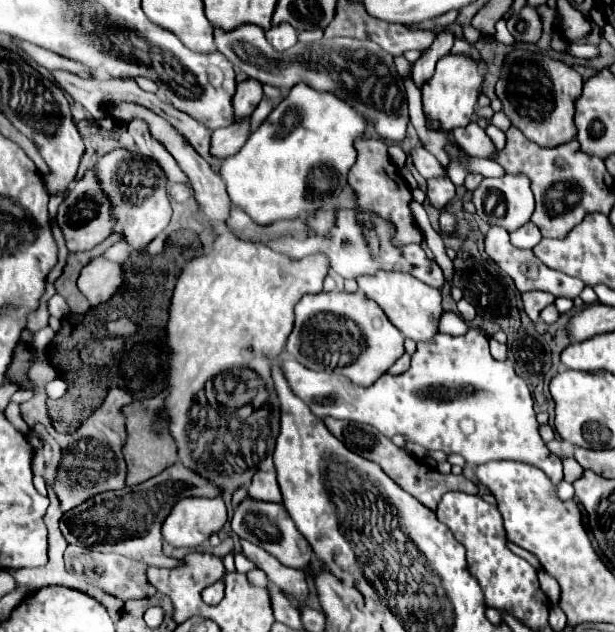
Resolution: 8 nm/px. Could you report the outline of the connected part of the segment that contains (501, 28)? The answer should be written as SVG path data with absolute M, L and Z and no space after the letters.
M499 20L499 22L495 24L495 34L493 34L493 38L495 38L497 42L503 42L503 44L515 44L513 36L511 36L509 30L505 28L505 20Z

